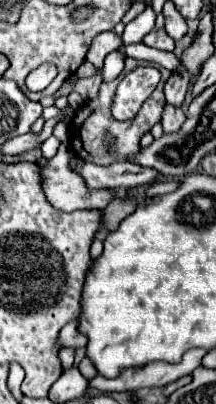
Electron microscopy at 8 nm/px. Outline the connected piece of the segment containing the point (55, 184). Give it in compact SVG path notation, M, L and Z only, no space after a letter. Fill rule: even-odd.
M61 142L59 152L51 158L49 164L43 166L45 196L55 208L63 212L103 208L113 198L117 198L117 190L89 190L89 186L85 186L85 180L77 172L69 170L67 158L63 158L61 154L71 154L69 142Z

